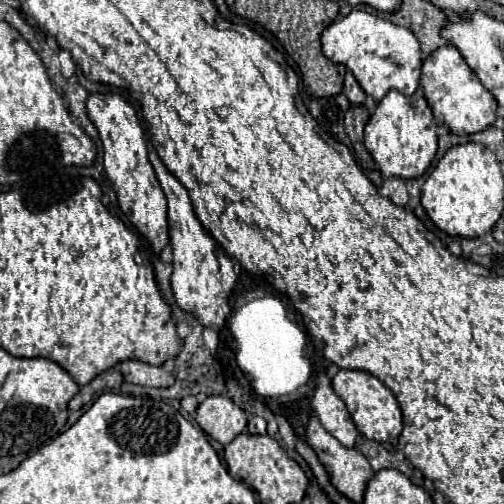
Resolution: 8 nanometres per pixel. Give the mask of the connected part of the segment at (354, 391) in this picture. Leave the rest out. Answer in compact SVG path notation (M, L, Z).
M340 369L336 373L336 377L332 379L332 387L338 393L338 397L346 403L358 431L368 437L374 439L378 443L392 443L394 439L400 437L402 433L402 411L400 405L394 397L394 393L382 383L378 381L374 375L366 373L366 371L346 371Z

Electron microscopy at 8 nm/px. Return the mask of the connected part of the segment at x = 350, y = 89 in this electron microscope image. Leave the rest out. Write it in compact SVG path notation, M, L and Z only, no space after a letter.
M346 73L346 81L344 81L344 95L348 97L350 105L364 105L366 101L366 93L362 91L362 87L358 85L358 81L354 79L352 73Z

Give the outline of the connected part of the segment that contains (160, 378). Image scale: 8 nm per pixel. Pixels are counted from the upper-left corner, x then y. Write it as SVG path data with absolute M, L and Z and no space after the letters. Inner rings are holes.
M136 359L120 363L124 381L144 387L170 387L174 385L174 375L164 371L164 367L154 367Z

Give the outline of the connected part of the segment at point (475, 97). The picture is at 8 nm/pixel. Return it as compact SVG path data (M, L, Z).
M454 45L438 47L422 65L422 77L420 87L424 89L424 97L432 107L436 123L448 125L448 129L454 135L472 135L488 129L496 121L498 101L494 95L478 81L478 77L472 73L472 69L466 65L464 57Z

